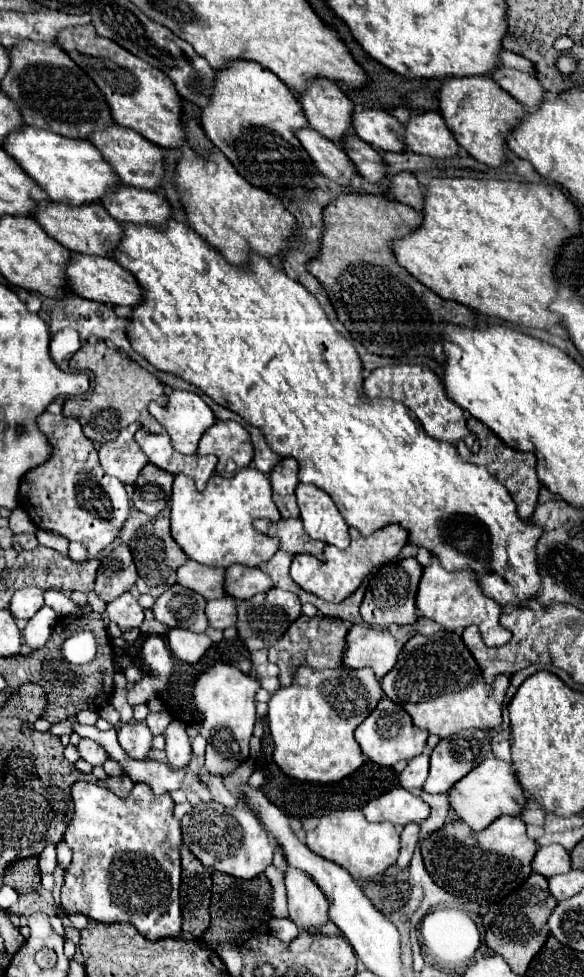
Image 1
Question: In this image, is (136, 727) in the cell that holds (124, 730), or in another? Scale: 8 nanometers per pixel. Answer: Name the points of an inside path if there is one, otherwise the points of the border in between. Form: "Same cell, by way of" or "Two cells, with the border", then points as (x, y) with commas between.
Same cell, by way of (130, 727)

